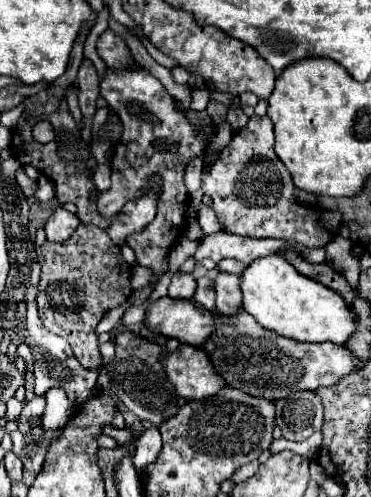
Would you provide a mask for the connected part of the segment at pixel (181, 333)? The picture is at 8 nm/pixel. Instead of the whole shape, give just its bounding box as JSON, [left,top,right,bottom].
[145,296,213,346]

